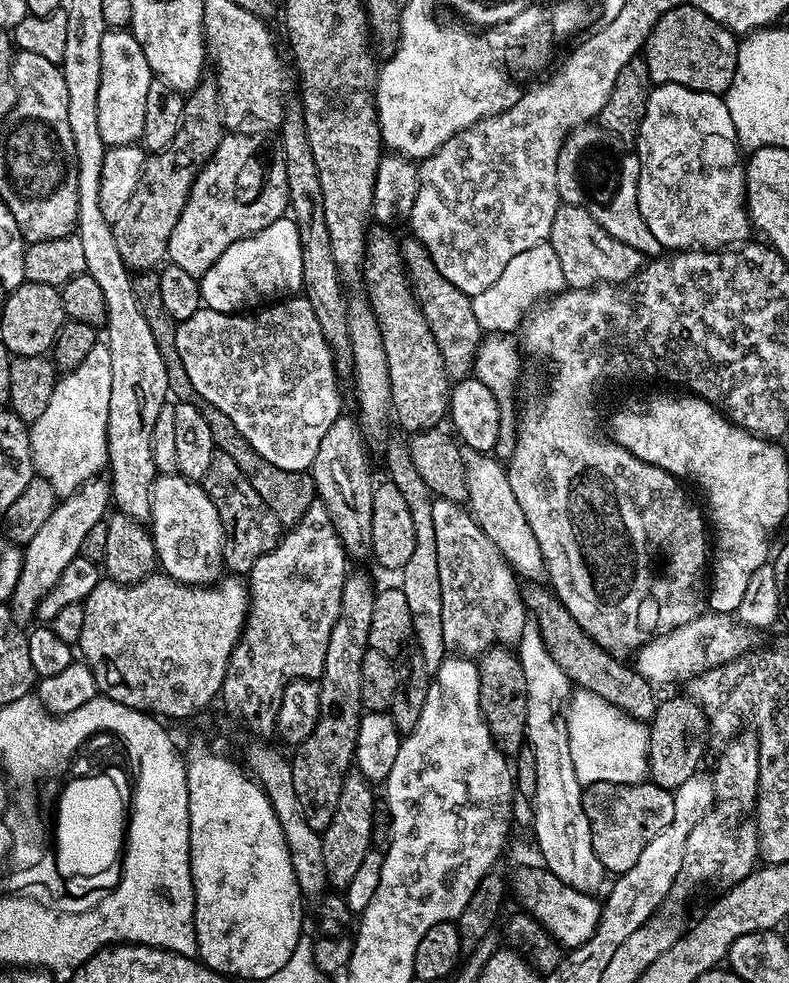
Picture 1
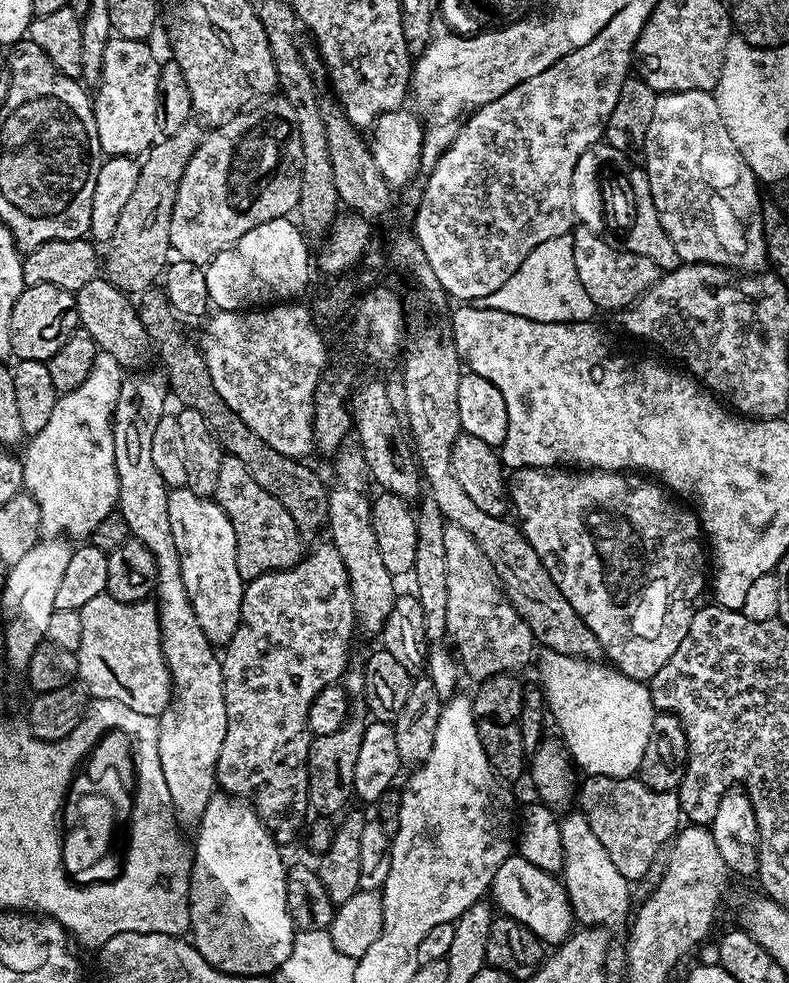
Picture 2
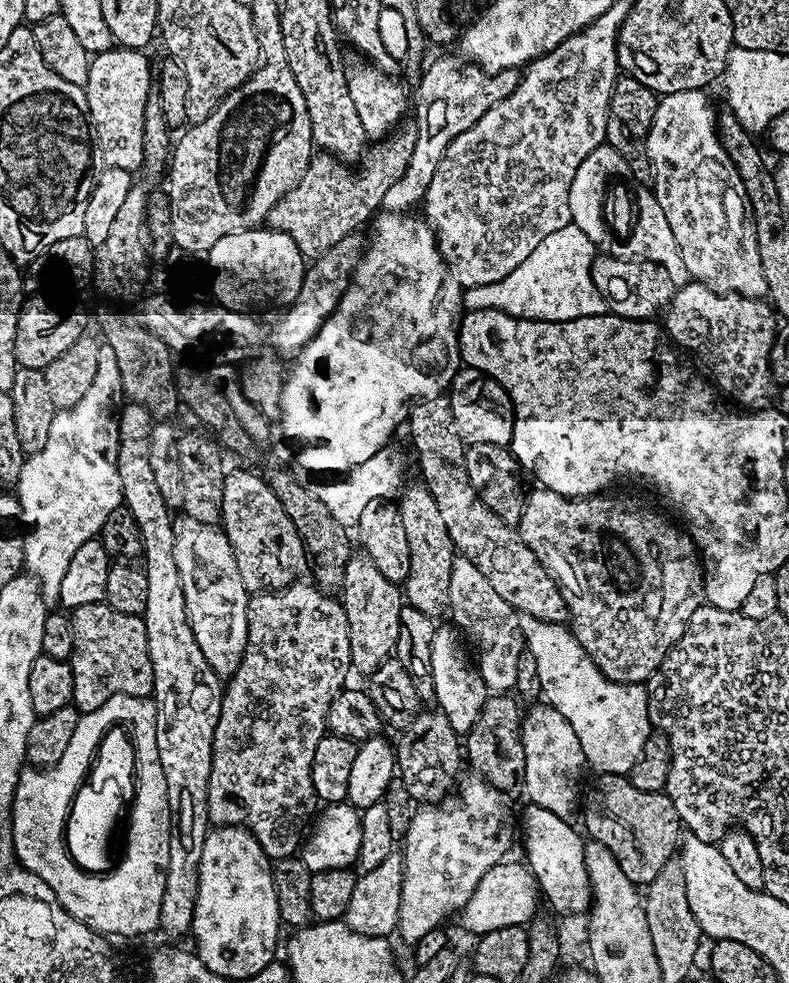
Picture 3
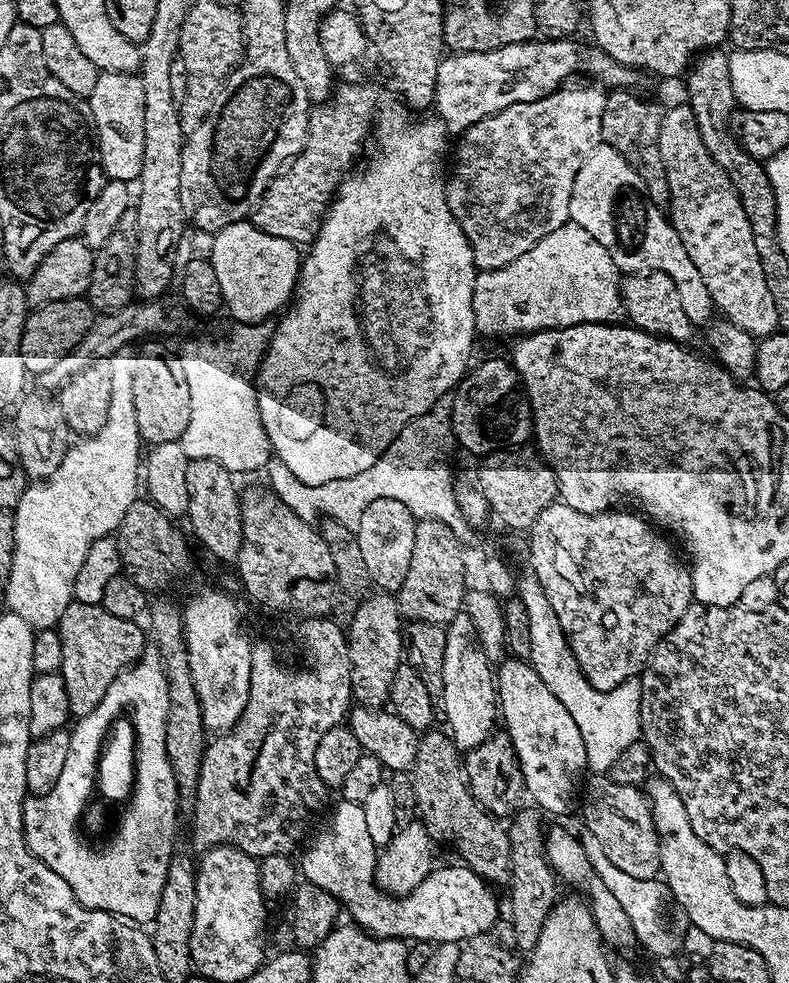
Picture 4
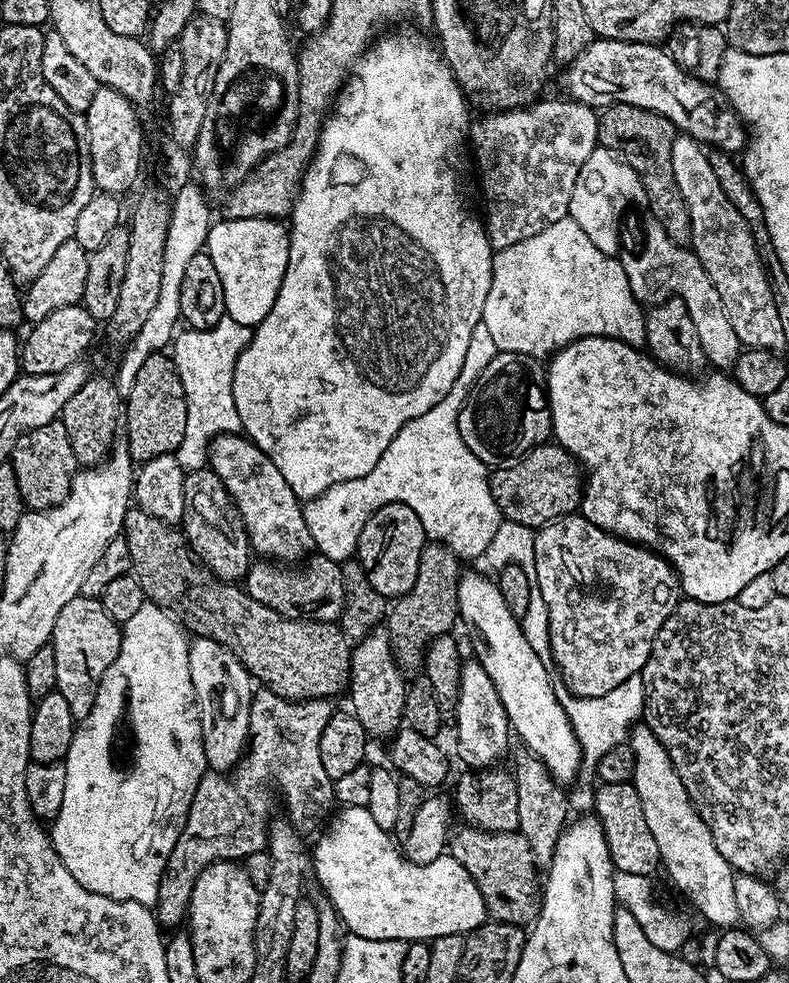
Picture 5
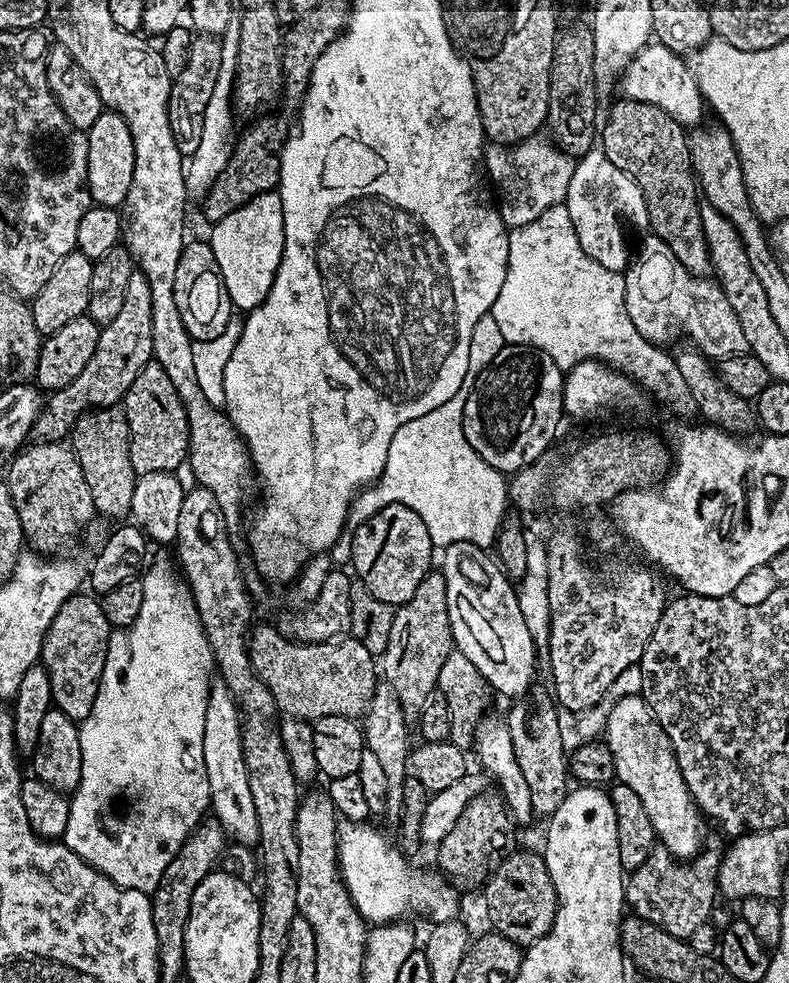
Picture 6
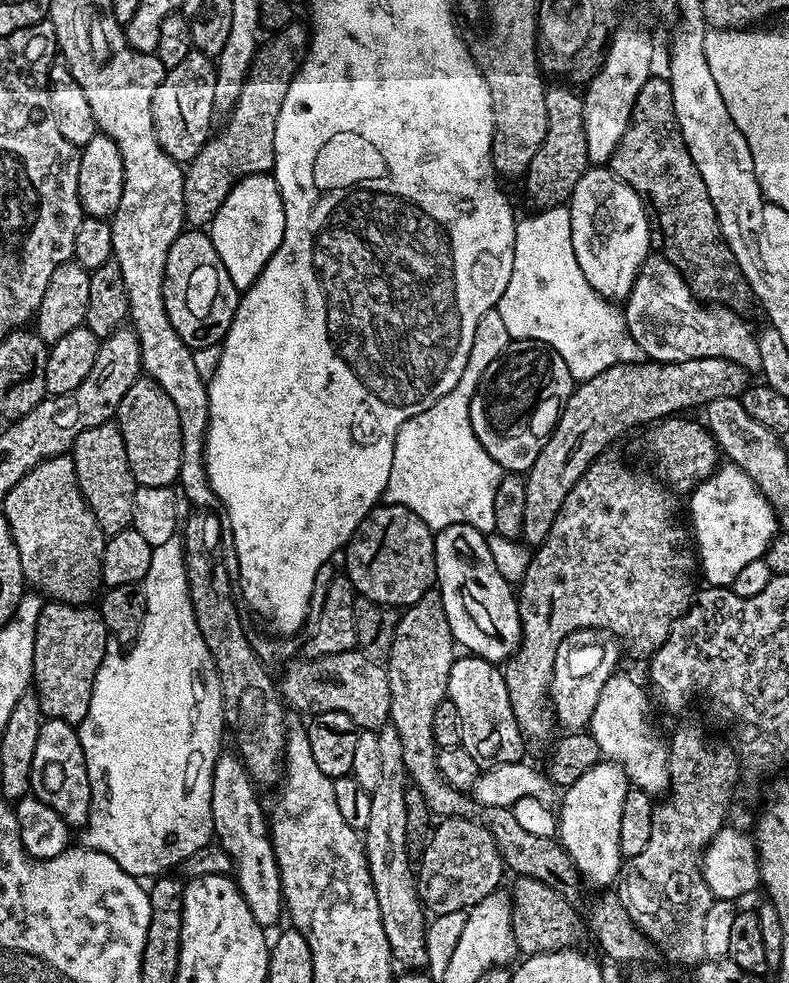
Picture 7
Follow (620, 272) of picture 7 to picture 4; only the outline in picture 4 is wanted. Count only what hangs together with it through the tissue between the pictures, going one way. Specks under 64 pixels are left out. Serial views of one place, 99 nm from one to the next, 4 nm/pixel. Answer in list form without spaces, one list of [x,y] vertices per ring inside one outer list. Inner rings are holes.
[[[601,144],[591,152],[590,157],[586,158],[586,162],[578,170],[570,192],[569,221],[582,227],[582,230],[597,239],[602,246],[613,249],[616,242],[616,200],[625,189],[640,192],[643,188],[644,183],[634,168],[612,147]]]

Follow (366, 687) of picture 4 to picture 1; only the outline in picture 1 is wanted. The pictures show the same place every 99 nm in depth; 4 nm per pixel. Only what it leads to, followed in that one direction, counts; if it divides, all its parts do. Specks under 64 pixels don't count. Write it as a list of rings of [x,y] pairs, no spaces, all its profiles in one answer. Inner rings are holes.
[[[341,414],[326,430],[322,443],[318,445],[318,454],[314,454],[314,462],[310,475],[319,503],[326,506],[330,514],[330,522],[334,522],[334,530],[338,530],[338,538],[344,543],[344,551],[349,557],[368,556],[372,551],[372,490],[374,479],[368,469],[368,456],[364,453],[366,441],[361,433],[359,423],[348,414]]]

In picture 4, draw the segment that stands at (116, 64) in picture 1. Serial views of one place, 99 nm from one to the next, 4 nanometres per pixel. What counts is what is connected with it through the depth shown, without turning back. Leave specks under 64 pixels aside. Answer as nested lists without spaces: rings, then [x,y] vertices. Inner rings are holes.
[[[101,72],[94,90],[86,97],[92,112],[94,139],[98,145],[100,169],[108,180],[136,182],[142,170],[142,82],[130,72]]]

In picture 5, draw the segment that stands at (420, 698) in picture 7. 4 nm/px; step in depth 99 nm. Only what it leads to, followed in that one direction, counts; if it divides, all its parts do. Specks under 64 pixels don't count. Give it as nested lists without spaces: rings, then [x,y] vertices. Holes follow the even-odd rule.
[[[425,543],[422,558],[418,562],[418,578],[405,596],[391,605],[386,616],[387,635],[390,637],[396,663],[405,673],[421,671],[426,660],[426,649],[439,636],[447,636],[458,624],[458,586],[462,575],[461,557],[455,556],[444,544]]]

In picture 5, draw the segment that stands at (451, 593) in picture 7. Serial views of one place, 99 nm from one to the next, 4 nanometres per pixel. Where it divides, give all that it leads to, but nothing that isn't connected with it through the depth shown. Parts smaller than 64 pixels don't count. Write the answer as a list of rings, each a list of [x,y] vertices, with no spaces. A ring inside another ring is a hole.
[[[465,571],[460,578],[458,586],[458,606],[460,607],[458,616],[476,631],[476,637],[472,640],[472,648],[475,659],[480,661],[482,670],[490,674],[490,682],[494,682],[494,690],[498,690],[498,698],[508,715],[508,723],[511,731],[522,740],[523,744],[531,751],[529,752],[535,759],[543,762],[547,770],[557,783],[571,783],[580,767],[580,748],[577,736],[568,721],[563,709],[561,699],[556,696],[552,689],[552,680],[548,677],[549,665],[543,664],[530,644],[523,636],[521,621],[510,614],[510,608],[500,593],[500,585],[495,579],[487,580],[480,572]]]

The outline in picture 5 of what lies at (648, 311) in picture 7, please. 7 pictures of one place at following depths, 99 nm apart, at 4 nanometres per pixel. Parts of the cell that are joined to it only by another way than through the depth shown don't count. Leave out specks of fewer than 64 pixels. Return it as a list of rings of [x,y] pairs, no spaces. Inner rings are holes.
[[[651,214],[644,220],[644,249],[640,253],[619,253],[618,259],[624,265],[626,278],[630,278],[630,290],[636,295],[641,305],[659,304],[662,299],[660,284],[665,293],[682,298],[686,302],[686,310],[690,318],[694,318],[694,326],[698,330],[698,339],[702,341],[702,350],[706,354],[708,364],[716,370],[728,370],[740,356],[742,345],[738,334],[734,334],[734,326],[730,326],[730,318],[726,318],[726,306],[722,306],[722,298],[718,298],[718,290],[714,290],[714,282],[710,282],[710,274],[702,270],[702,262],[683,244],[675,244],[662,230],[662,222],[658,222]]]

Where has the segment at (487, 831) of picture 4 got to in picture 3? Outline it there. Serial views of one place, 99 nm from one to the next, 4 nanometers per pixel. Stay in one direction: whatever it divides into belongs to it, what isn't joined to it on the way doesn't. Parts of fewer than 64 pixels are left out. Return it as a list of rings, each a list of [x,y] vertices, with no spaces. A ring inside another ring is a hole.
[[[439,709],[422,710],[399,733],[395,743],[397,773],[403,778],[403,785],[412,800],[418,804],[441,803],[448,795],[448,786],[457,781],[462,764],[462,744],[446,716]]]

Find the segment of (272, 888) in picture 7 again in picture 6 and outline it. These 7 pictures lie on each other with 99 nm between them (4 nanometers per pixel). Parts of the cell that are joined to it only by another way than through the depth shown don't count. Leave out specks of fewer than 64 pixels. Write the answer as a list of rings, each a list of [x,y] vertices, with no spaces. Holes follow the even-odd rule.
[[[223,682],[213,683],[208,689],[202,754],[210,782],[211,815],[235,843],[259,845],[258,814],[254,814],[254,797],[250,794],[250,778],[246,778],[246,758],[242,750],[242,713],[234,694]]]

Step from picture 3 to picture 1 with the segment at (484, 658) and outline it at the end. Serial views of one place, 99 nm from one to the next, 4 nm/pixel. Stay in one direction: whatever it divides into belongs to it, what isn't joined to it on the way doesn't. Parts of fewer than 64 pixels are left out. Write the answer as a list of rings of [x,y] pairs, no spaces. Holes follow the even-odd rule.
[[[433,499],[433,516],[435,545],[437,546],[438,573],[442,590],[442,633],[445,635],[447,647],[451,649],[453,653],[459,654],[465,658],[479,658],[484,655],[485,650],[488,648],[519,645],[520,639],[522,638],[522,630],[526,623],[526,617],[524,617],[526,616],[526,609],[521,585],[516,585],[516,582],[518,582],[516,572],[514,572],[511,565],[504,560],[504,556],[500,553],[498,546],[496,546],[494,542],[486,536],[483,530],[480,529],[479,522],[463,503],[454,500]]]

